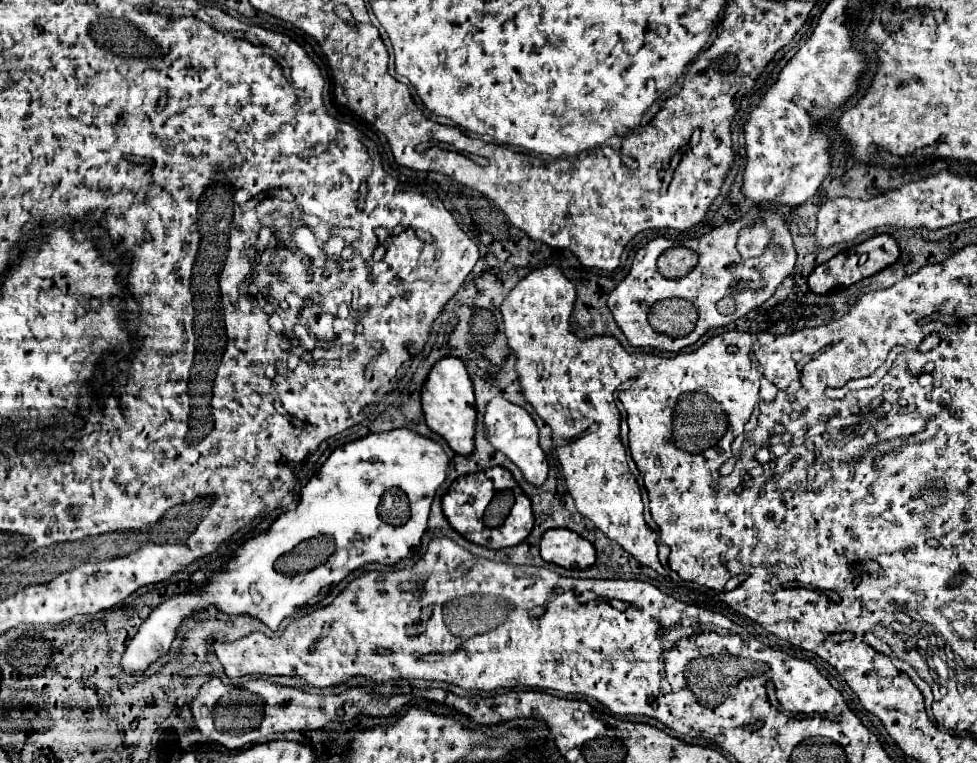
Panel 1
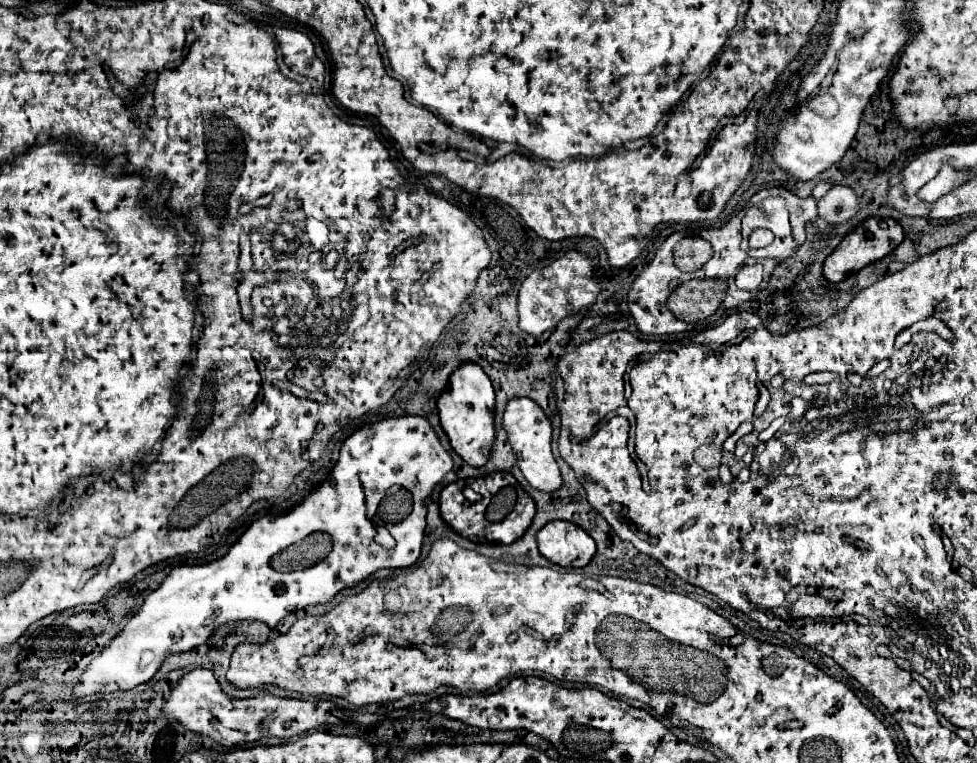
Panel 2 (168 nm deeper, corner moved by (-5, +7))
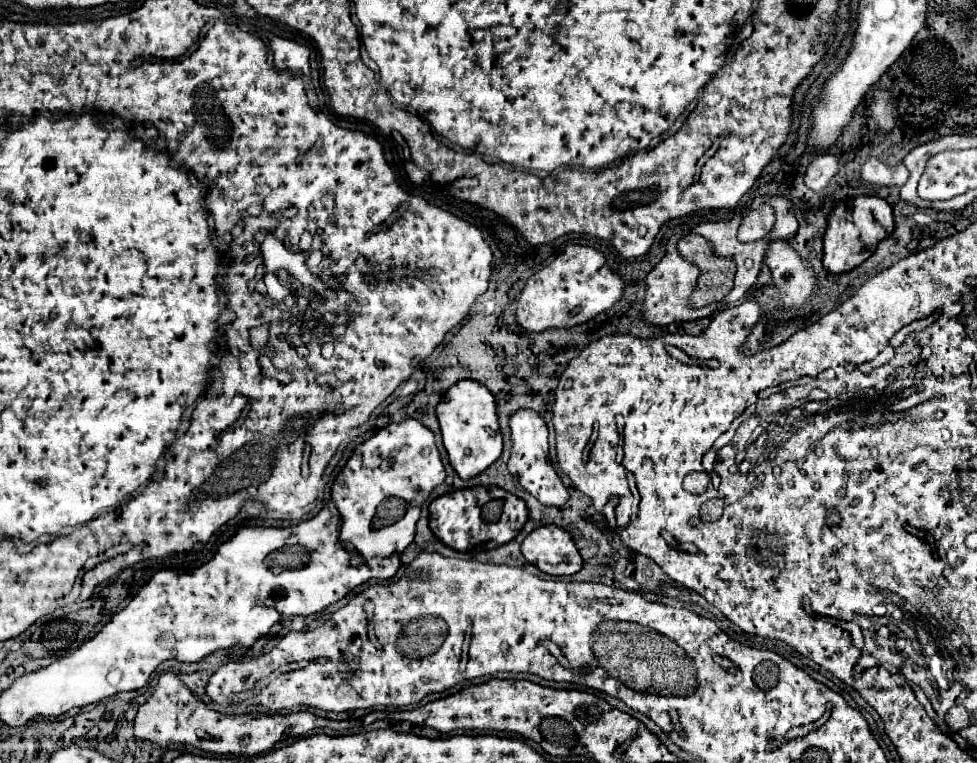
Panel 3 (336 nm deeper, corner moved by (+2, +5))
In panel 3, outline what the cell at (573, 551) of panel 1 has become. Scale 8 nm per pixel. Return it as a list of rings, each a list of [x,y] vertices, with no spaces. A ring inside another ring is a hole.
[[[554,524],[532,530],[522,542],[522,554],[550,576],[572,576],[582,568],[582,558],[570,532]]]

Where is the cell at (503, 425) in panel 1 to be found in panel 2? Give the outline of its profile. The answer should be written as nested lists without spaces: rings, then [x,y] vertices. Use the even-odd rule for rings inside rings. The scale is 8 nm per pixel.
[[[513,398],[503,414],[503,428],[509,436],[509,444],[517,456],[517,466],[523,472],[525,480],[531,488],[553,492],[559,490],[563,478],[559,474],[559,466],[551,454],[551,422],[545,412],[529,398]]]

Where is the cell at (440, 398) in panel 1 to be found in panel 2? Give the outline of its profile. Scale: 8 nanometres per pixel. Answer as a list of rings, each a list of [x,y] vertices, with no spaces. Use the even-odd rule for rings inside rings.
[[[461,364],[455,374],[449,378],[449,388],[439,396],[437,402],[439,418],[445,434],[449,436],[451,448],[473,468],[481,468],[487,464],[491,446],[495,440],[495,392],[489,382],[489,376],[477,364]]]

